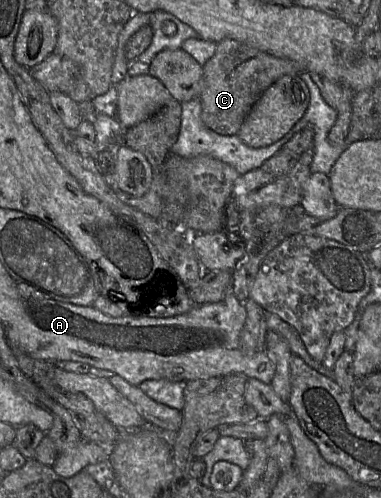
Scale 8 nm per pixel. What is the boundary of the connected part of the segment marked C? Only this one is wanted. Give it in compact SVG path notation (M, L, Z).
M225 38L217 43L216 53L203 65L202 89L199 101L203 123L221 135L237 135L247 115L263 92L284 75L303 72L298 62L279 58Z

